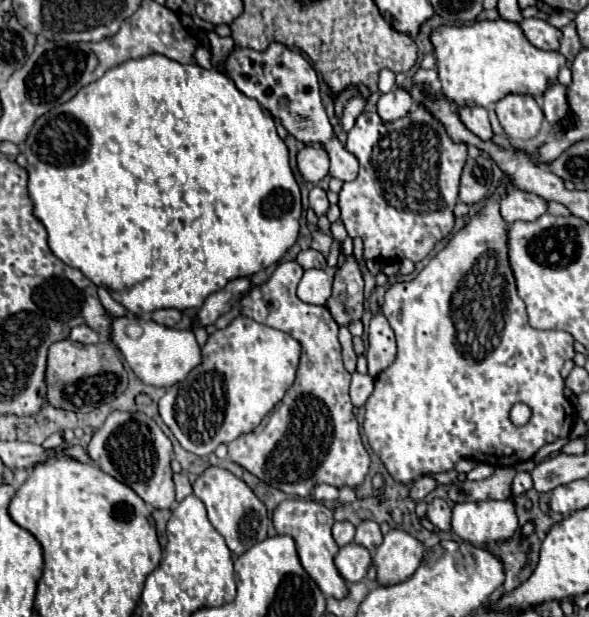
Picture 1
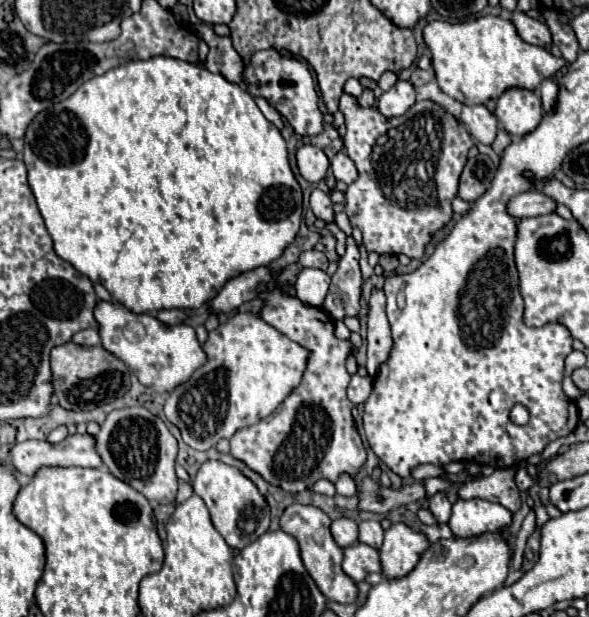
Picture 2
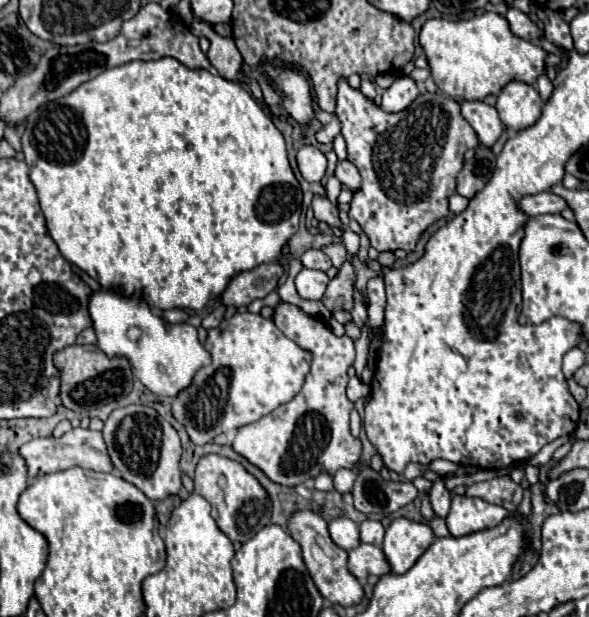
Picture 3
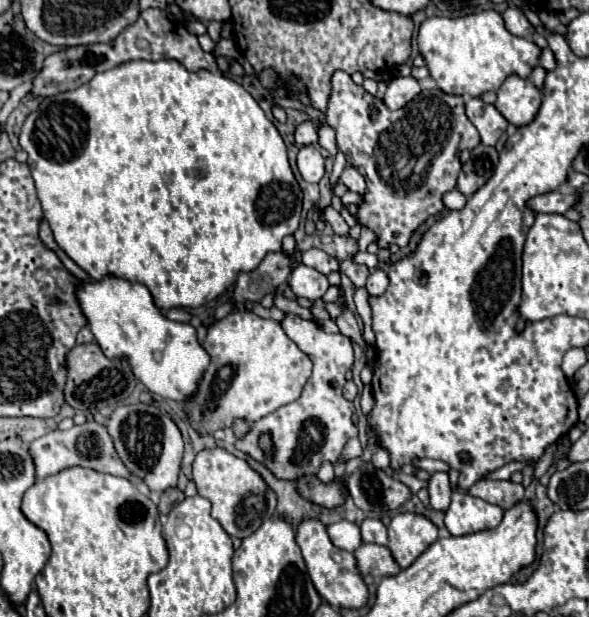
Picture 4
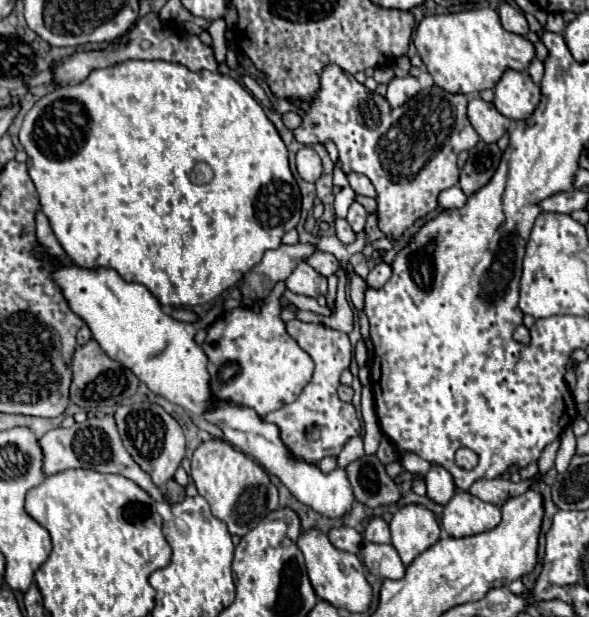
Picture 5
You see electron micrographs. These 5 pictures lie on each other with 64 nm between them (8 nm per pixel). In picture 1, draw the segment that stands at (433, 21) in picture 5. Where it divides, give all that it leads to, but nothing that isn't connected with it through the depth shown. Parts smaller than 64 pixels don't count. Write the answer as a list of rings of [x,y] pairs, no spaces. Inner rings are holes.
[[[476,20],[470,26],[442,24],[430,34],[436,70],[442,92],[458,106],[488,106],[506,94],[542,96],[556,82],[558,70],[566,64],[560,52],[548,52],[532,46],[516,22],[508,20]]]

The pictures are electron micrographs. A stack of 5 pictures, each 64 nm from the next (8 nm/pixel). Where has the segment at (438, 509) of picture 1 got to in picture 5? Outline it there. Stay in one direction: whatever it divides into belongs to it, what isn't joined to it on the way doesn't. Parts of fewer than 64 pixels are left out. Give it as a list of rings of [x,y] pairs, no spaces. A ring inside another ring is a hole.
[[[432,464],[430,472],[424,476],[426,480],[426,488],[428,488],[428,496],[436,502],[436,504],[448,504],[448,500],[454,496],[456,488],[454,488],[454,480],[452,474],[440,466],[440,464]]]

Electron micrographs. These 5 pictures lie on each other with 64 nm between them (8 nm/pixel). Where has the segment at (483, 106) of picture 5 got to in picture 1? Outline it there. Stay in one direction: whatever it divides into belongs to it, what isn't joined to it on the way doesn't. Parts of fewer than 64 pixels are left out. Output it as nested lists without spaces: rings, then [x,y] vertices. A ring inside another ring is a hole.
[[[472,106],[472,108],[462,108],[460,110],[460,120],[464,122],[464,126],[476,134],[480,140],[492,140],[494,132],[492,132],[492,126],[490,126],[490,120],[488,120],[488,112],[486,108],[482,106]]]

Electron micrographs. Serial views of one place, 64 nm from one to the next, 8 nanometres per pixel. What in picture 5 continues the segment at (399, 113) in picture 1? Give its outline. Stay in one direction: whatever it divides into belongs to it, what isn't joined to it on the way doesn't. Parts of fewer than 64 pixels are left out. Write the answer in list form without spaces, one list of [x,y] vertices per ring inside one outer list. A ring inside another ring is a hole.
[[[414,76],[392,78],[390,84],[388,84],[386,98],[388,98],[388,102],[390,102],[392,108],[398,108],[398,106],[402,106],[404,102],[408,102],[418,92],[420,92],[420,82]]]

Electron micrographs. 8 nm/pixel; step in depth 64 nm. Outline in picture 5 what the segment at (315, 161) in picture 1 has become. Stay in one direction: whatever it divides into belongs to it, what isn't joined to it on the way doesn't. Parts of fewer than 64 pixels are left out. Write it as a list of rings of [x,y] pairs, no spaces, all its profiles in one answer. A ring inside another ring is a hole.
[[[304,146],[298,150],[296,154],[296,168],[298,168],[298,174],[302,180],[306,182],[316,182],[322,174],[322,162],[320,162],[320,156],[314,152],[314,148],[310,146]]]

